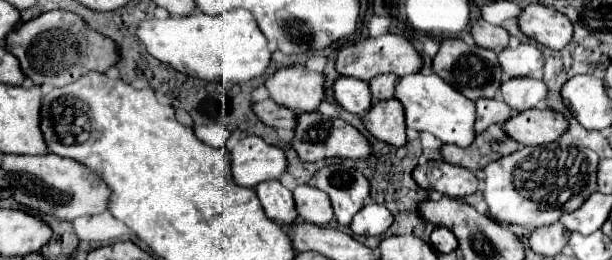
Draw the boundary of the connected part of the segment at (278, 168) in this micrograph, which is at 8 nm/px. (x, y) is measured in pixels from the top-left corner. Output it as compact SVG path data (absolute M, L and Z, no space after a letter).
M235 131L225 149L231 153L233 179L241 187L255 189L261 181L279 179L287 171L283 149L265 143L253 133Z

